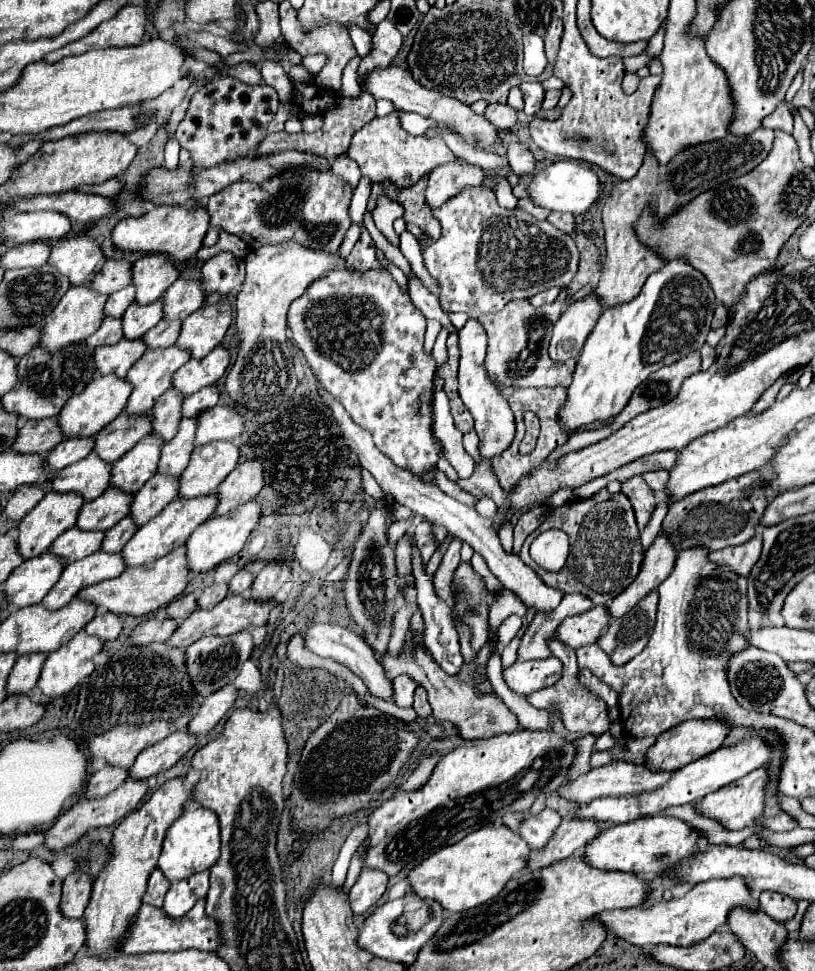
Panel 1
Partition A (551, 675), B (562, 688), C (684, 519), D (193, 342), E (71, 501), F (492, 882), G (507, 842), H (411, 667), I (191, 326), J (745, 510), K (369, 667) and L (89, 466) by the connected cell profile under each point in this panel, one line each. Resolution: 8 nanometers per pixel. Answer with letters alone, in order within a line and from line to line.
A
B
C J
D I
E
F G
H
K
L

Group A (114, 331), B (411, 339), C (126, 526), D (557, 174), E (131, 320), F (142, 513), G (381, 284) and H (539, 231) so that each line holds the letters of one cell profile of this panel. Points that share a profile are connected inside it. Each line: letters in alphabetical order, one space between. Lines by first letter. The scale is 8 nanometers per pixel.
A
B G
C
D
E
F
H

